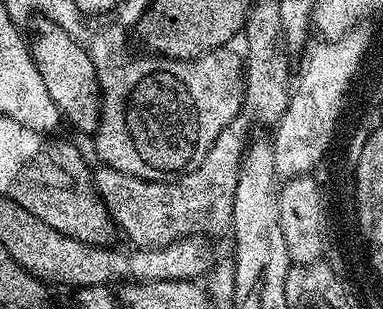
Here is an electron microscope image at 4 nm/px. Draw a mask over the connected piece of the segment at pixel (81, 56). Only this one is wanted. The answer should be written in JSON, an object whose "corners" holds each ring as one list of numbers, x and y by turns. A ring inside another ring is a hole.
{"corners":[[40,20,36,26,36,31,30,38,30,53,32,63,38,68,40,82,46,84,46,92,50,92,50,100,54,100,57,110,60,111,61,119,65,123,69,122,80,134,95,135,96,129,100,127,100,85,96,69,92,63,87,49,83,45,79,46,75,42,73,35,69,31,61,30,55,23]]}

